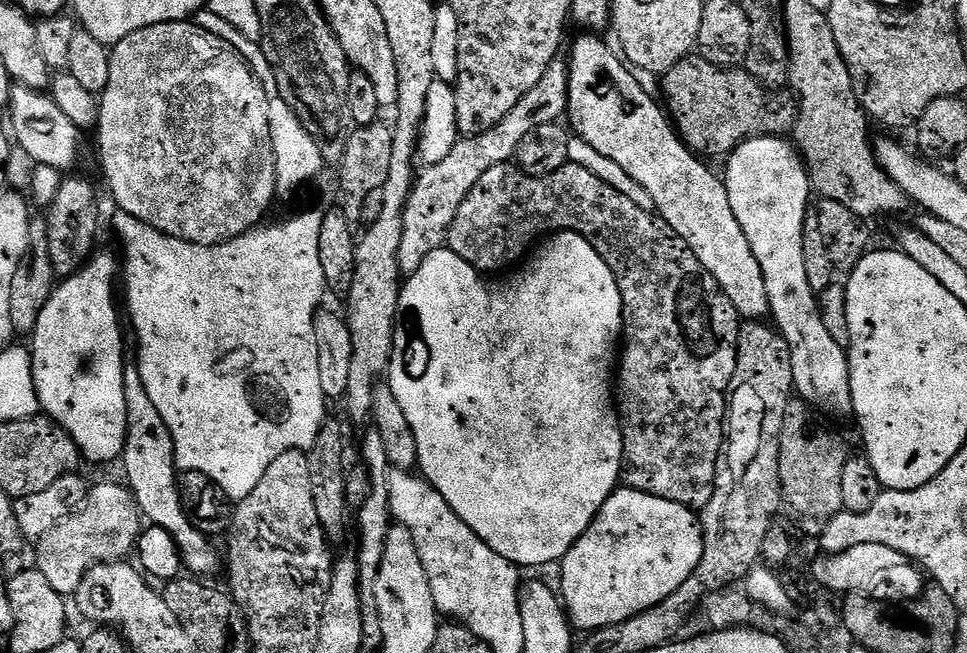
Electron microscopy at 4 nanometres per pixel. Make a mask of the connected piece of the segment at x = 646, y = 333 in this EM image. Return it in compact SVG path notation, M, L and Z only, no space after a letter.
M512 162L499 164L486 170L486 174L482 174L482 178L478 178L478 182L474 182L474 190L470 190L466 202L462 202L462 206L458 206L458 214L454 214L454 222L448 231L446 246L451 252L458 254L458 258L462 258L462 262L470 262L470 266L474 266L477 272L489 274L488 272L500 272L503 268L511 269L513 266L519 265L541 237L557 232L577 232L579 236L586 238L586 242L590 242L590 246L594 246L594 250L598 250L602 262L606 262L606 266L610 266L610 274L614 274L614 278L618 282L618 290L622 294L624 327L622 329L622 351L618 356L618 415L622 430L622 442L624 443L623 487L633 488L658 498L666 498L670 502L678 502L693 510L703 510L706 502L710 502L710 494L714 494L716 465L722 459L722 449L726 443L726 397L729 395L736 369L736 347L742 323L741 316L734 310L730 298L726 298L726 294L720 289L718 282L710 274L710 270L706 270L706 266L702 266L702 262L698 262L694 250L690 250L690 246L686 246L683 238L662 217L655 211L647 212L642 210L642 206L634 206L634 202L630 202L630 198L626 198L626 194L614 190L614 186L602 182L602 178L590 174L590 170L577 164L567 163L552 174L546 174L545 177L530 177L520 171L519 167Z

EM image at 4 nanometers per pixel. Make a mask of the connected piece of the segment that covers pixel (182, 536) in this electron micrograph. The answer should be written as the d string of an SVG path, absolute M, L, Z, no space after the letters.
M128 362L124 365L124 393L126 394L126 442L124 443L124 455L122 457L122 465L124 464L124 476L123 479L126 481L126 487L129 492L132 493L132 497L136 499L136 505L140 507L140 515L145 521L151 526L161 527L162 530L166 530L170 537L173 538L174 542L177 544L177 549L180 551L180 557L183 560L183 567L192 572L191 575L196 578L208 578L208 575L215 570L216 567L221 567L222 556L216 553L216 548L211 539L205 536L204 533L196 529L189 520L186 518L186 514L182 510L182 502L180 501L180 495L176 489L176 481L178 479L178 465L176 463L176 447L174 446L174 438L170 434L170 430L166 426L166 422L162 422L162 414L158 414L158 406L154 406L154 402L150 402L150 394L146 394L146 386L142 386L142 374L140 373L140 365L136 362Z

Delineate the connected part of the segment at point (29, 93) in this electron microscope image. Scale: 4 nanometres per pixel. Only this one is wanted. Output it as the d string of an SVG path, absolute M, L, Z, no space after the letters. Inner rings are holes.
M13 87L6 112L12 118L10 136L15 147L30 156L32 163L44 168L57 168L60 174L67 173L80 156L82 130L62 114L62 110L45 91L35 92L29 88ZM68 168L68 169L67 169Z

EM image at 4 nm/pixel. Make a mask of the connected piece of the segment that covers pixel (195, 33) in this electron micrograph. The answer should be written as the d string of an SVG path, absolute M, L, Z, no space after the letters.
M191 19L162 22L158 26L146 26L142 30L134 30L134 34L126 34L126 38L122 38L122 42L111 45L109 70L109 82L106 84L104 92L101 92L98 96L100 122L94 129L94 135L96 135L96 144L100 147L100 168L104 171L104 180L108 183L108 192L112 195L113 202L117 204L115 207L119 211L130 214L142 222L146 222L146 226L154 226L154 230L158 230L162 234L173 236L179 240L185 240L191 244L224 244L227 240L244 236L247 232L257 227L263 221L260 219L267 214L268 207L272 204L272 199L277 199L278 196L276 190L276 159L274 158L272 135L270 134L270 106L268 105L268 95L262 86L262 82L258 82L258 78L249 70L248 63L234 50L234 46L230 46L230 42L222 42L222 38L217 38L214 34L202 30Z

